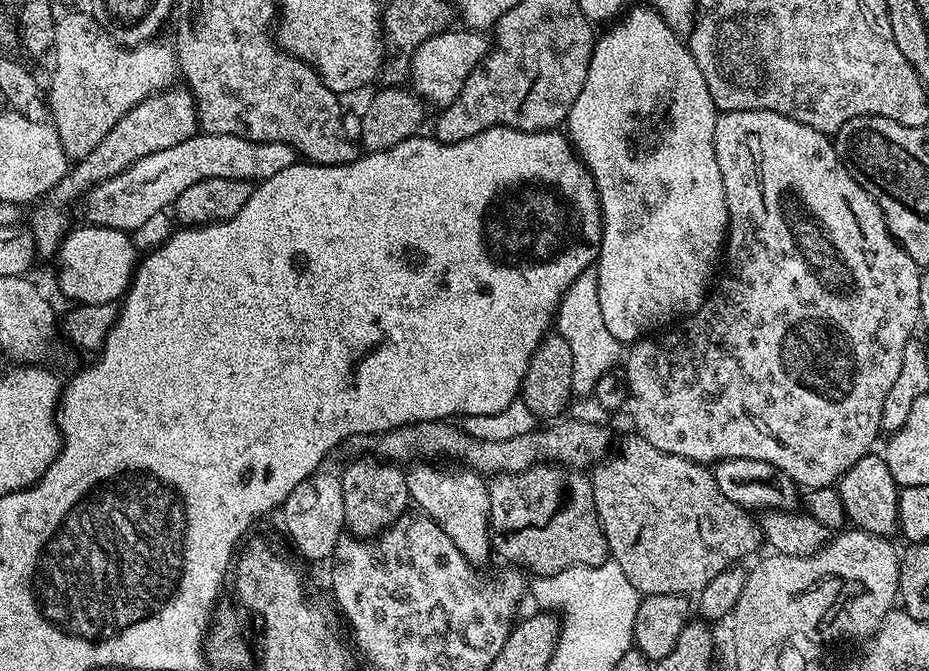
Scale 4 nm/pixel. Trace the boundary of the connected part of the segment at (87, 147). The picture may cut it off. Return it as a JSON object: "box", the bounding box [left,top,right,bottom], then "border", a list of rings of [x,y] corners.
{"box":[46,11,178,162],"border":[[[87,11],[84,12],[68,12],[65,16],[64,13],[57,15],[56,29],[54,30],[54,46],[50,56],[50,61],[52,60],[52,77],[49,78],[48,84],[46,80],[46,108],[52,111],[51,123],[54,125],[58,138],[62,142],[62,150],[66,150],[69,161],[72,162],[84,160],[86,154],[90,154],[90,150],[94,150],[94,146],[98,146],[98,142],[102,142],[102,138],[106,138],[106,134],[110,134],[110,130],[114,130],[116,123],[134,106],[138,106],[138,102],[150,98],[155,92],[162,92],[166,88],[173,87],[178,80],[178,57],[175,47],[171,43],[163,44],[163,39],[157,38],[155,40],[148,40],[145,44],[137,44],[135,46],[122,45],[96,21],[95,16]]]}

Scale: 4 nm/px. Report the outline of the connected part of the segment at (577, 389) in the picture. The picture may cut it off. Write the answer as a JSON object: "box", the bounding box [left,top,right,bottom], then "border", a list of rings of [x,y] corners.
{"box":[556,267,622,396],"border":[[[595,267],[584,270],[564,292],[557,308],[556,330],[560,336],[566,338],[573,355],[574,373],[571,378],[573,393],[578,396],[591,395],[602,374],[611,371],[617,365],[615,362],[619,354],[620,357],[622,354],[620,342],[608,330],[602,317]]]}

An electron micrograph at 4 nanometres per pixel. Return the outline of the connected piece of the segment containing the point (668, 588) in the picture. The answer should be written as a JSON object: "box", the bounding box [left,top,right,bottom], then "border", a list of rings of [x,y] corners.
{"box":[590,434,761,597],"border":[[[638,434],[631,435],[625,438],[620,452],[613,451],[605,456],[590,472],[592,493],[596,499],[596,513],[599,514],[600,522],[604,525],[604,537],[608,539],[608,551],[611,559],[615,560],[618,566],[622,566],[626,578],[630,578],[630,582],[634,582],[634,586],[644,596],[678,594],[691,597],[702,591],[706,582],[710,582],[710,578],[715,578],[719,572],[729,568],[732,564],[741,563],[745,559],[743,556],[748,556],[756,547],[761,547],[760,525],[749,509],[741,508],[740,505],[730,502],[730,498],[726,498],[726,494],[722,494],[722,490],[718,490],[718,482],[714,482],[711,471],[705,465],[695,464],[693,460],[687,460],[678,454],[658,450],[654,446],[650,446],[650,442],[646,442]]]}

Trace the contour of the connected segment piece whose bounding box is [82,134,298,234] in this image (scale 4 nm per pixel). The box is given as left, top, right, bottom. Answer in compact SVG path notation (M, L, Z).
M197 134L186 142L178 142L178 146L170 150L158 150L134 162L122 174L103 180L88 189L82 200L84 216L88 219L85 221L92 226L117 228L132 234L154 214L175 205L176 196L189 186L194 186L194 182L202 182L206 178L234 178L259 182L274 178L274 174L286 170L291 164L297 163L297 160L296 149L282 142L254 142L230 134Z

